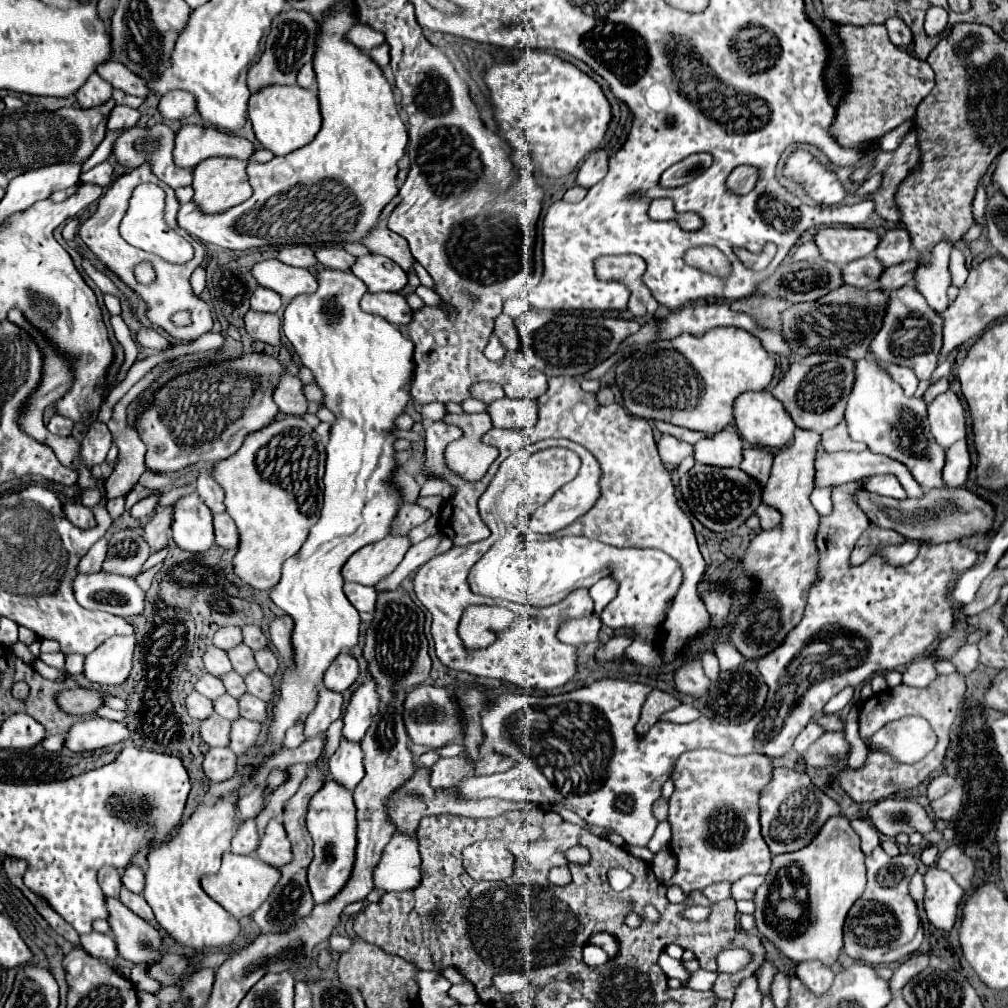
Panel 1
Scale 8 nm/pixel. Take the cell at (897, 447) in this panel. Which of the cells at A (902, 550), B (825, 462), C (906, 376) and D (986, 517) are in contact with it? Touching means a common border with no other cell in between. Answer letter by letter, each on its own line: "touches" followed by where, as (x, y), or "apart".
A: apart
B: touches (899, 462)
C: touches (896, 382)
D: touches (933, 487)

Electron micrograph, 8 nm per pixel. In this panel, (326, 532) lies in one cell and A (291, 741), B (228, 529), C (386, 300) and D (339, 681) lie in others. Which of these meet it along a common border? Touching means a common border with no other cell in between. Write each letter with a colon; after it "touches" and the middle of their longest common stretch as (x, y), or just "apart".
A: touches (288, 729)
B: apart
C: touches (373, 314)
D: touches (331, 662)

